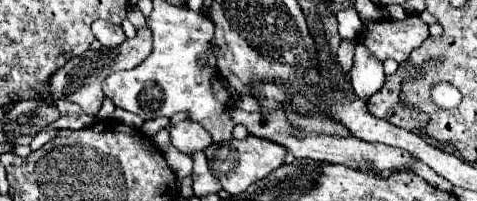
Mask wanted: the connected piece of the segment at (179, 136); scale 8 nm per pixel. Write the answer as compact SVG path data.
M183 120L179 124L173 124L169 128L169 134L171 134L171 144L187 156L193 156L193 152L205 152L207 146L213 142L209 132L193 120Z

